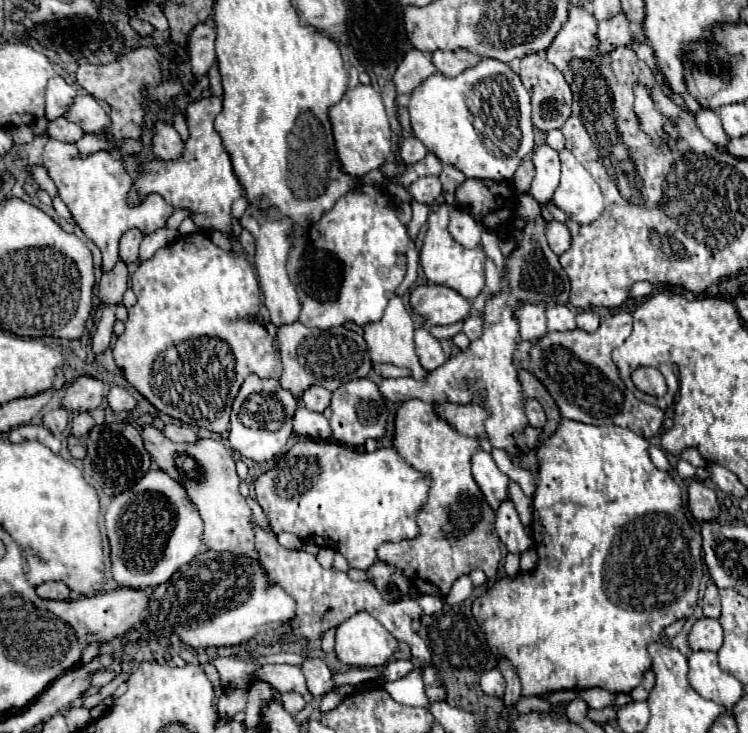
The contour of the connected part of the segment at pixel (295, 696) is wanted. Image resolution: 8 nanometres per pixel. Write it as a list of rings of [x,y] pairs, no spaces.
[[[283,693],[281,695],[281,703],[285,705],[285,709],[291,713],[291,715],[297,715],[301,709],[305,709],[305,699],[299,695],[299,693]]]

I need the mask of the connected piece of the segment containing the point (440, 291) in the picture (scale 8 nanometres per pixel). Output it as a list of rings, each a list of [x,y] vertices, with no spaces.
[[[445,285],[415,287],[409,305],[413,313],[425,317],[431,325],[451,325],[469,315],[469,301]]]

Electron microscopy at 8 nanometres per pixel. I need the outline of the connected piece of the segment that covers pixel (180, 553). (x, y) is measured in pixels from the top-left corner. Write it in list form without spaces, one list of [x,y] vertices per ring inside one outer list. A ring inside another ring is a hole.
[[[149,471],[133,489],[117,495],[105,513],[111,545],[111,577],[119,587],[151,589],[167,581],[201,549],[203,523],[185,489],[165,471]]]

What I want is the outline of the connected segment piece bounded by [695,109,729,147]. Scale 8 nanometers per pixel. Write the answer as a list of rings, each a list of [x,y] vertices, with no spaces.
[[[705,109],[705,111],[695,113],[695,123],[697,123],[697,127],[701,129],[701,133],[703,133],[709,141],[713,141],[713,143],[719,145],[719,147],[725,147],[725,145],[727,145],[729,137],[727,137],[727,133],[723,131],[721,121],[719,121],[719,117],[717,117],[715,111]]]

